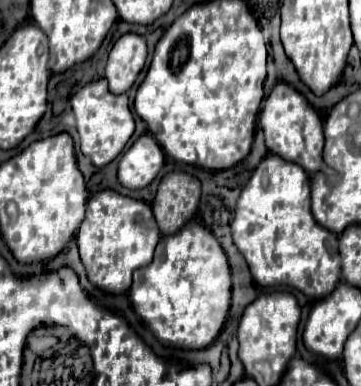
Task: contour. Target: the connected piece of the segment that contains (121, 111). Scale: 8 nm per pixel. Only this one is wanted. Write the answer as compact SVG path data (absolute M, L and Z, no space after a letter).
M97 80L91 82L87 86L83 86L73 98L71 98L71 106L73 106L73 114L77 120L77 132L79 132L79 144L81 144L81 152L91 158L93 166L103 168L109 162L113 162L125 148L125 144L129 142L129 138L135 132L135 124L133 124L133 114L129 110L127 104L127 96L115 96L109 88L107 88L107 80Z

